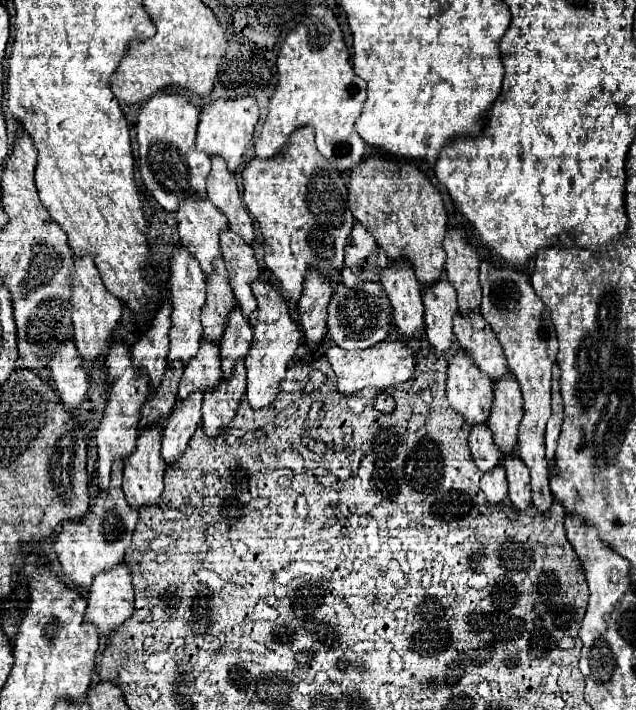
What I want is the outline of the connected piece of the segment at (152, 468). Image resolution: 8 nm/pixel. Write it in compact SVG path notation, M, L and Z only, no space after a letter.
M163 423L161 427L145 427L137 439L135 451L125 461L123 491L135 509L159 503L165 473L165 461L161 459L161 437Z

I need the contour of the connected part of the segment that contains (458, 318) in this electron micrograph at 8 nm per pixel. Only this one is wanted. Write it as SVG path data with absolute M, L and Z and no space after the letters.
M457 311L457 315L453 315L453 331L459 345L493 381L509 371L503 347L479 311L473 311L473 315L461 315L461 311Z

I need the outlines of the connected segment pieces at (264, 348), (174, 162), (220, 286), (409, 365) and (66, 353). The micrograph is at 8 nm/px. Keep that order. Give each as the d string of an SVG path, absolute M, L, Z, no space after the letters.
M255 279L251 283L253 295L257 299L257 309L249 317L251 327L253 327L253 343L249 347L249 355L245 355L245 367L247 367L247 399L253 409L267 407L275 401L279 393L279 383L285 377L287 363L295 355L299 341L301 341L301 331L293 317L289 315L287 301L279 295L277 289L273 289L269 283Z
M157 93L149 97L137 117L139 171L145 187L167 211L177 211L179 203L191 195L205 195L205 179L211 171L211 159L195 147L199 109L179 93Z
M221 257L213 261L213 275L205 281L205 285L207 285L207 297L205 297L205 307L201 309L203 335L209 341L219 343L227 317L235 307L235 295L231 291L227 269Z
M383 341L365 351L343 351L341 347L333 345L327 351L327 359L333 371L337 373L337 389L343 395L355 395L369 385L375 385L377 389L385 389L389 385L405 383L413 377L415 371L413 349L407 347L403 341Z
M63 341L51 359L51 379L69 409L81 405L87 395L89 377L77 355L77 347L73 341Z

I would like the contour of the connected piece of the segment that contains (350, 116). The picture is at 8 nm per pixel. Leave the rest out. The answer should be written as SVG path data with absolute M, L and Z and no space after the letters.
M315 7L313 15L305 17L281 43L279 57L277 57L277 73L279 81L275 87L275 95L271 97L269 103L269 113L263 123L263 129L255 141L255 155L261 159L269 159L277 155L277 151L287 143L289 135L303 127L303 125L313 125L315 127L315 141L317 149L321 155L331 161L339 171L349 171L357 163L363 161L365 157L365 143L355 131L355 119L361 115L363 103L365 103L365 81L359 79L353 71L351 65L351 55L343 39L343 31L339 27L339 21L335 13L327 7Z

